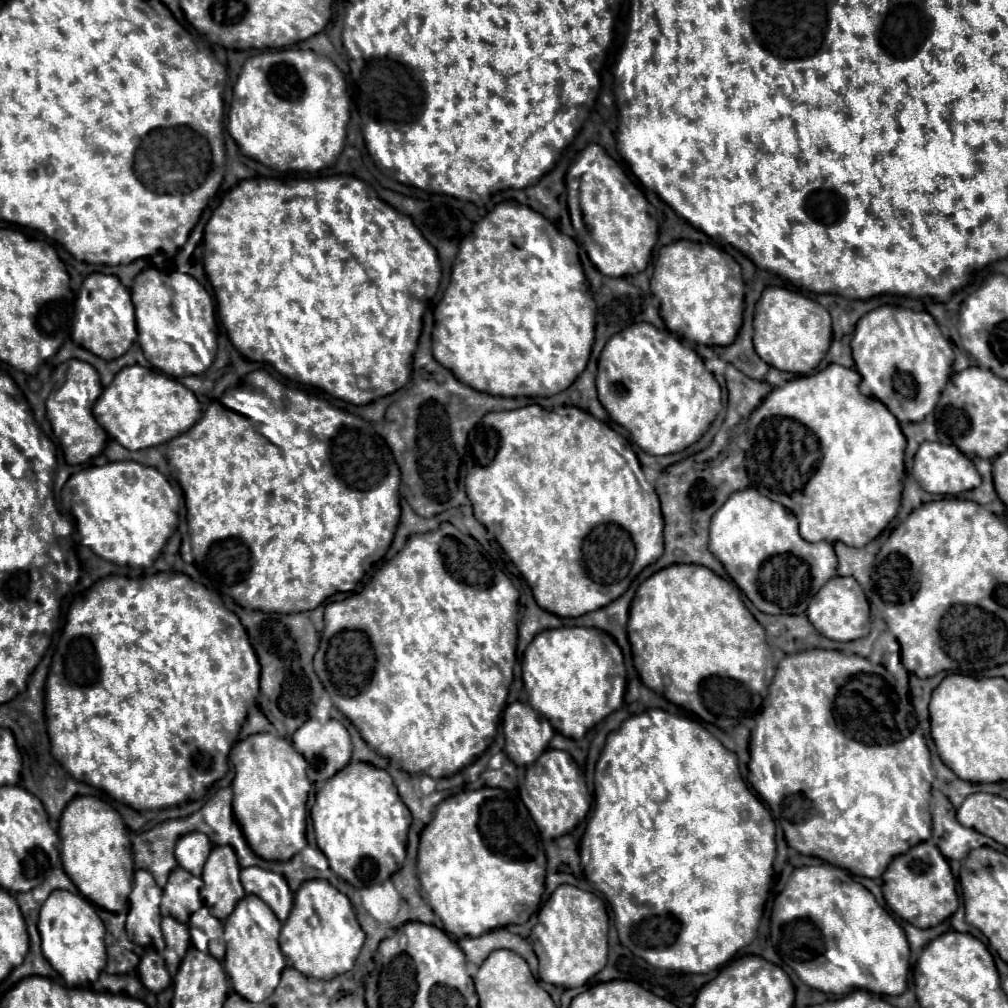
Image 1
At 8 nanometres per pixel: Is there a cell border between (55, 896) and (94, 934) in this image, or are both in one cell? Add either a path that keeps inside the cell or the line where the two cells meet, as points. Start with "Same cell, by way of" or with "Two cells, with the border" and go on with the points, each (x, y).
Same cell, by way of (93, 918)

